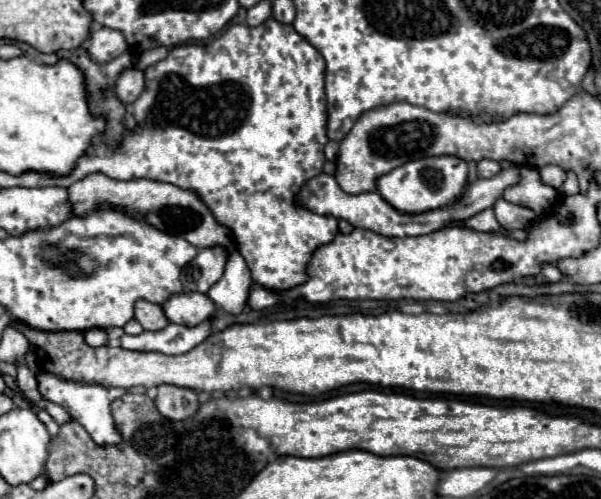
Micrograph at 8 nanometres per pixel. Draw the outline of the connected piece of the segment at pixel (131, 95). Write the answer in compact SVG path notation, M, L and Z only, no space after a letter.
M127 69L127 71L121 71L119 73L119 79L115 83L115 93L117 97L131 105L143 91L145 87L145 75L141 69Z

